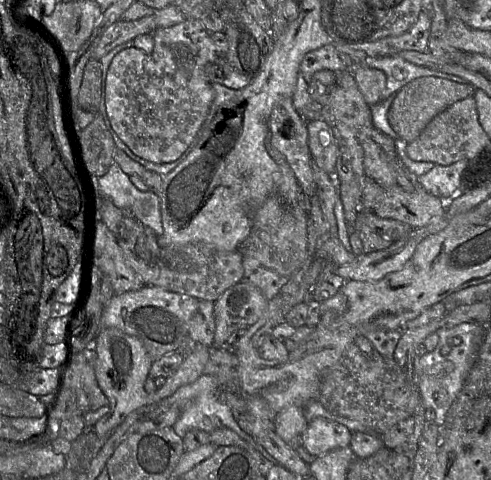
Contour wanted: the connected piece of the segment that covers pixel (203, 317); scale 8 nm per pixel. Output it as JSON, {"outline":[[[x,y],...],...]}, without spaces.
{"outline":[[[127,213],[117,238],[127,264],[146,286],[162,287],[200,300],[189,323],[188,337],[193,344],[212,346],[215,334],[214,302],[227,289],[242,281],[244,268],[241,253],[238,250],[222,251],[204,242],[160,247],[154,230]]]}

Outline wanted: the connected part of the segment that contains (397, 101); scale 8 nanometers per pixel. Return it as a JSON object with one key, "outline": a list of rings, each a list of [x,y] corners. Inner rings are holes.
{"outline":[[[432,76],[416,78],[396,92],[387,111],[387,120],[401,139],[407,143],[412,142],[436,115],[455,102],[473,96],[474,90],[469,83],[458,83]]]}

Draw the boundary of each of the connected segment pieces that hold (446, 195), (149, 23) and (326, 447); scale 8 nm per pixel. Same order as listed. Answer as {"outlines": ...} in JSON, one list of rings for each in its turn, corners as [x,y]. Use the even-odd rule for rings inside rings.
{"outlines":[[[[459,160],[448,166],[435,165],[417,177],[423,189],[447,202],[458,192],[460,181],[469,160]]],[[[154,12],[137,20],[118,20],[93,40],[91,59],[99,60],[116,46],[156,29]]],[[[315,418],[300,436],[303,447],[316,458],[337,448],[350,447],[352,432],[335,421]]]]}

